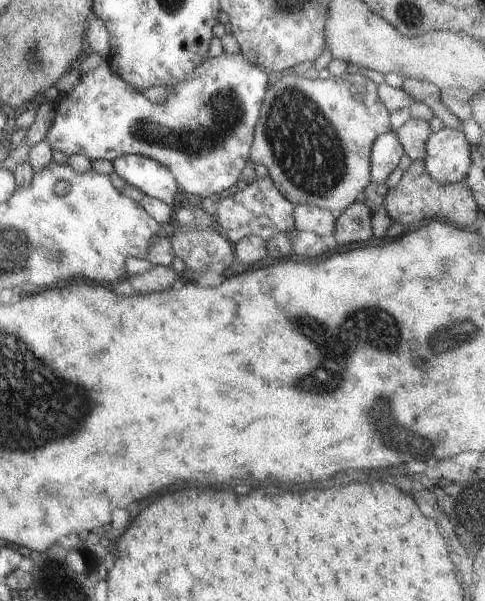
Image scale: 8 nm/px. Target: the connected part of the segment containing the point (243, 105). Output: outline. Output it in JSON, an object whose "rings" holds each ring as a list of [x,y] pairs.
{"rings":[[[222,52],[210,57],[175,83],[163,103],[152,104],[141,92],[111,73],[104,61],[85,73],[66,92],[63,98],[55,100],[53,119],[45,132],[45,141],[51,149],[67,155],[83,155],[89,161],[107,159],[113,161],[123,154],[141,154],[155,159],[169,170],[182,195],[197,201],[200,197],[214,198],[225,194],[235,185],[241,169],[247,163],[252,144],[254,127],[261,107],[261,99],[267,89],[267,74],[251,65],[243,55],[227,55]]]}

